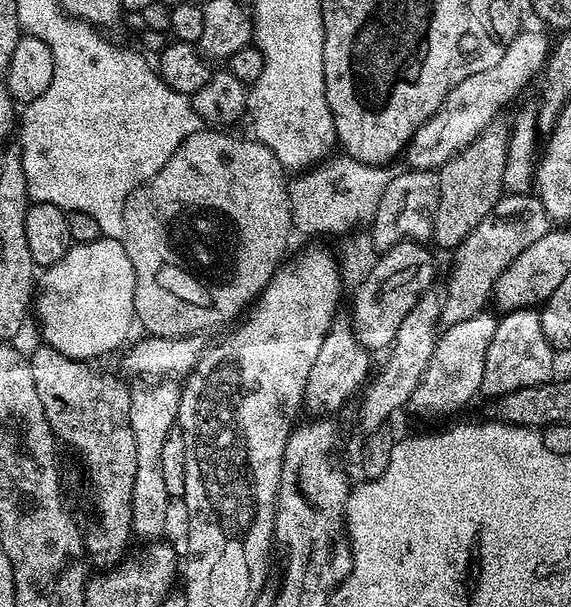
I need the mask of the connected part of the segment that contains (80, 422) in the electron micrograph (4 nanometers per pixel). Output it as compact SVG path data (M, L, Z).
M43 343L37 345L30 353L34 387L38 387L38 399L42 399L42 411L46 411L53 433L84 460L84 473L92 484L92 505L96 508L96 525L82 533L84 548L91 564L96 564L97 570L107 571L120 564L128 537L133 536L132 496L138 454L134 452L134 431L130 427L132 389L95 369L95 364L76 361Z

